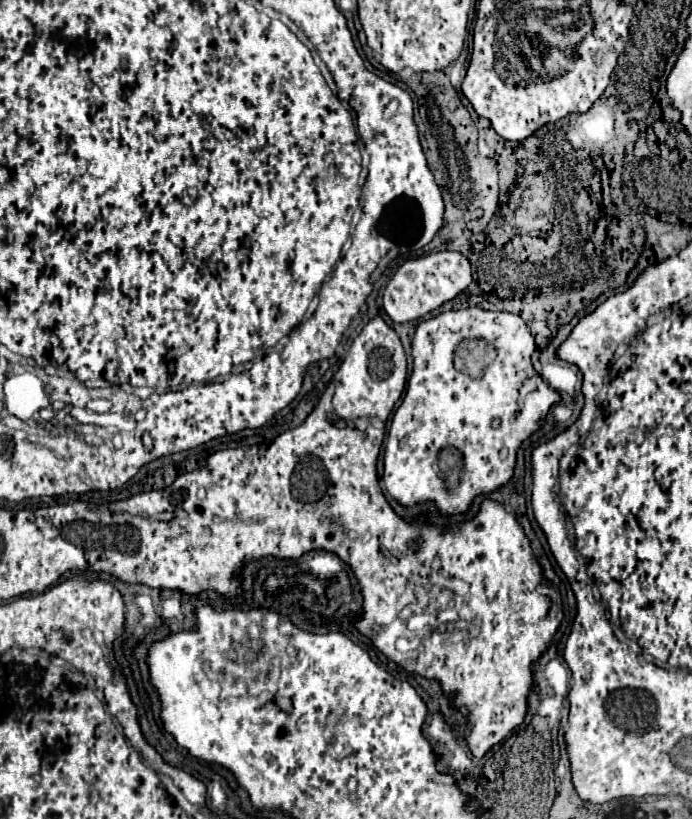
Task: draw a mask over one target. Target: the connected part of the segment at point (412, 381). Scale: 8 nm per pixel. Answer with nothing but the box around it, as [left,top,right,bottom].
[383,308,561,514]

